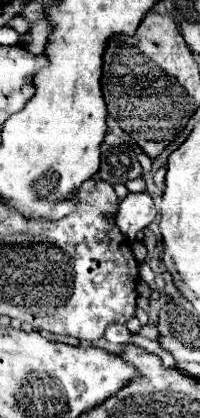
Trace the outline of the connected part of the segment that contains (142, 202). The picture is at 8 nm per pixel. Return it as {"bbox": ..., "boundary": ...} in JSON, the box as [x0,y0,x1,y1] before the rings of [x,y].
{"bbox":[116,193,156,241],"boundary":[[[130,193],[120,201],[116,225],[130,241],[134,241],[136,235],[156,219],[156,213],[156,205],[148,193]]]}

